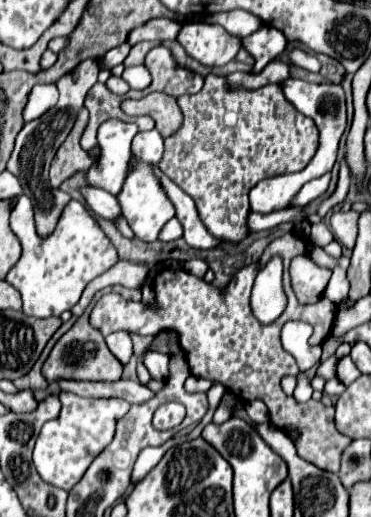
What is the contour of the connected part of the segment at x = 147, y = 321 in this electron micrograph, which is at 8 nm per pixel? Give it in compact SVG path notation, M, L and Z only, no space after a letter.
M288 233L274 239L266 249L264 257L272 257L274 253L284 255L284 289L288 295L286 311L270 325L262 325L250 311L250 289L258 271L258 263L242 267L230 283L220 291L214 285L204 283L200 277L194 277L186 271L176 269L160 269L154 279L154 305L126 301L116 293L102 295L90 313L90 325L98 329L104 337L112 331L128 331L136 335L154 335L154 327L168 327L174 329L180 337L182 351L192 367L192 375L218 381L238 399L262 399L270 409L270 421L278 429L296 427L298 433L288 433L292 441L296 441L296 451L308 463L324 471L336 473L340 467L340 451L352 441L340 435L334 427L334 407L324 407L318 401L298 403L294 397L286 395L280 387L280 379L284 375L298 375L298 365L290 353L282 349L280 343L280 329L290 319L304 319L314 327L310 337L310 345L320 345L328 331L332 329L332 319L336 315L336 305L330 299L320 299L316 305L300 305L288 277L290 261L296 255L304 255L306 241Z

